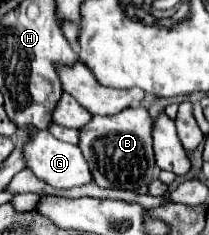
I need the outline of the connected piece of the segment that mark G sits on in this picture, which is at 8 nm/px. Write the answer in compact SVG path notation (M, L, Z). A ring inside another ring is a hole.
M31 129L31 141L27 143L25 149L27 155L27 167L45 183L59 187L59 189L71 189L71 187L79 187L79 185L87 185L93 181L93 175L89 171L89 165L81 153L81 149L77 145L71 143L63 143L59 139L55 139L49 131L37 131Z

